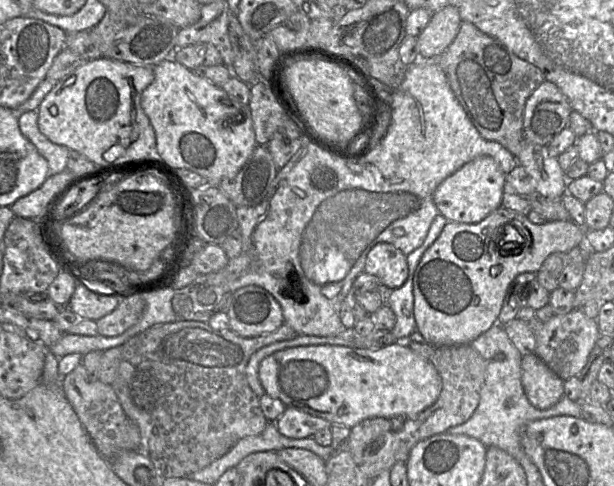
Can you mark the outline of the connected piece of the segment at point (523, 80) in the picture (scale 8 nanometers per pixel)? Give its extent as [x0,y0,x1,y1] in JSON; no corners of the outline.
[430,21,544,157]

